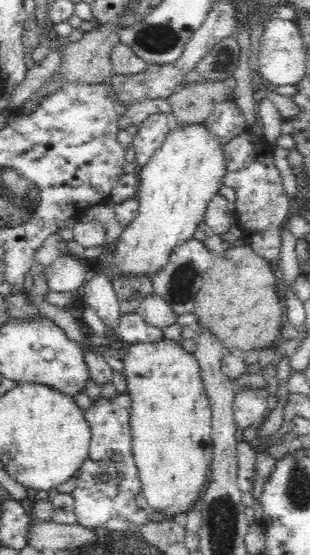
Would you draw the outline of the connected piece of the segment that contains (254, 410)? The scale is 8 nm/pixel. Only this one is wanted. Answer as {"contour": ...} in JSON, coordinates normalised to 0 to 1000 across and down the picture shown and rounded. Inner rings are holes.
{"contour":[[[810,697],[761,705],[752,724],[752,757],[765,773],[787,775],[845,753],[865,739],[861,712],[852,703]]]}

